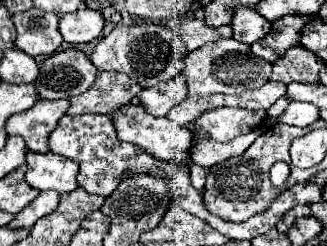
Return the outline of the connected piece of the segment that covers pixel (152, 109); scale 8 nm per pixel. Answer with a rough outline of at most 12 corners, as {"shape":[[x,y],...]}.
{"shape":[[179,73],[151,89],[139,103],[155,117],[167,117],[187,97]]}

